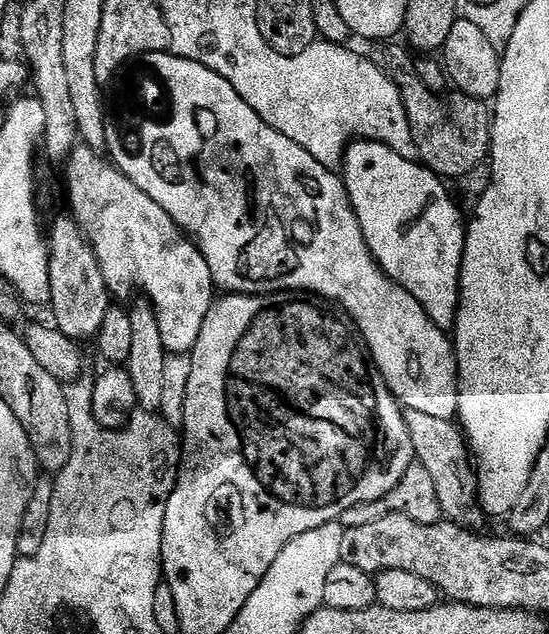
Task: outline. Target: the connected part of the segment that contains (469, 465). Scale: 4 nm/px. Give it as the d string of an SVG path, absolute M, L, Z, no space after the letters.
M405 409L404 414L414 458L431 483L435 483L435 495L439 495L442 518L470 531L480 530L480 525L487 521L487 514L477 499L477 471L464 432L450 419L435 419L414 409Z

